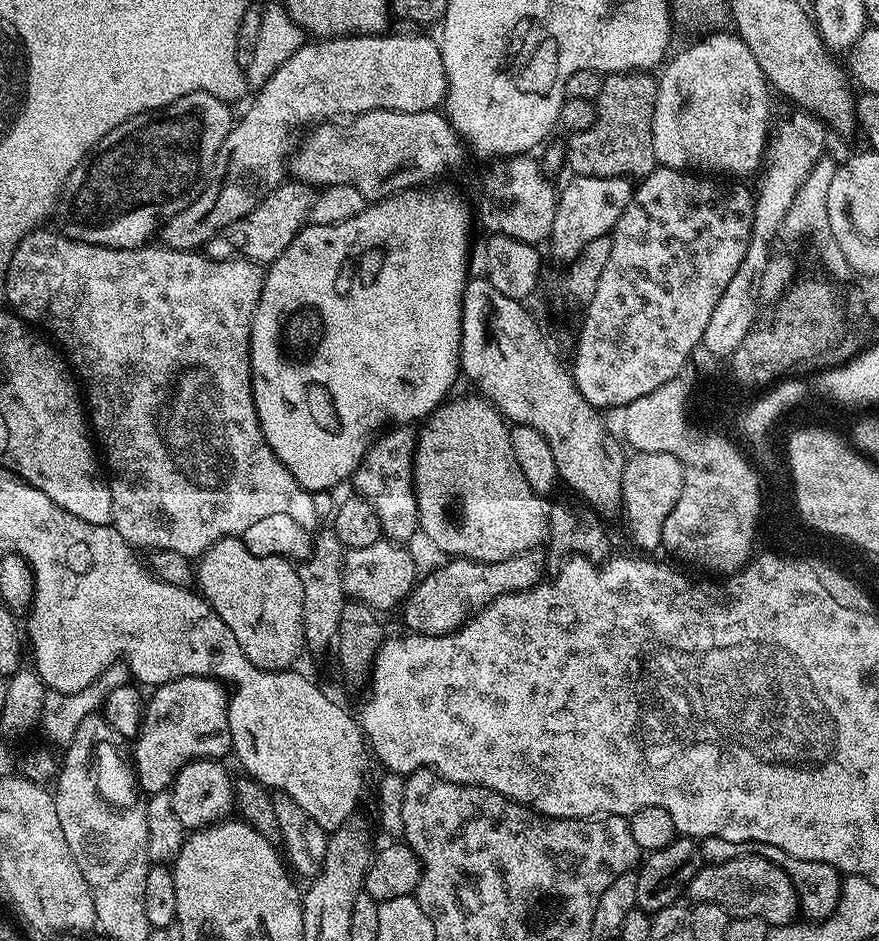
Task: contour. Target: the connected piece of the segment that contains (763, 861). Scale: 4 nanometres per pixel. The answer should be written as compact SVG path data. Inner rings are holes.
M741 854L725 864L705 864L690 878L686 896L692 904L722 906L732 918L762 918L768 925L791 924L797 919L796 891L775 859Z

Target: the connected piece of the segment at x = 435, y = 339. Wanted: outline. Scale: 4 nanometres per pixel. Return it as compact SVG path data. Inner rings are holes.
M421 186L419 188L407 188L404 192L398 192L394 196L387 196L384 200L377 200L369 203L361 212L354 214L354 218L346 218L346 222L338 222L337 224L314 224L309 223L300 229L300 232L290 242L290 246L286 246L286 250L282 250L282 254L278 254L278 258L274 263L267 265L264 273L264 285L262 286L262 294L256 303L256 309L252 315L252 325L250 326L250 342L248 343L248 353L250 354L250 370L252 371L252 398L254 400L254 410L258 414L258 422L262 426L262 434L266 438L266 442L270 446L270 450L274 452L276 457L284 463L286 470L290 470L290 474L294 474L294 478L304 489L313 494L324 492L327 488L336 488L343 480L347 481L355 472L356 467L362 462L362 458L367 454L370 445L373 443L374 435L372 432L379 433L381 430L387 429L389 426L408 426L415 422L423 421L428 415L439 408L445 400L449 399L452 383L456 380L456 372L461 371L460 367L460 339L462 338L462 298L464 297L464 287L468 285L470 273L468 273L468 227L474 224L474 216L468 213L468 208L464 205L464 200L460 196L455 196L452 192L447 192L444 188L436 188Z

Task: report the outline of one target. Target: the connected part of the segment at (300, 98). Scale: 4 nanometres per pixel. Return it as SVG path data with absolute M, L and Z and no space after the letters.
M349 34L331 38L316 38L305 42L292 57L286 58L268 81L255 93L256 101L244 117L232 125L224 145L220 148L224 169L217 171L205 184L202 194L192 200L178 214L161 227L158 240L163 247L194 252L203 249L230 222L238 222L250 214L286 176L286 165L298 143L295 132L299 128L335 121L343 112L349 117L361 116L370 110L398 110L399 112L427 112L436 110L448 94L446 70L442 66L439 43L428 36L392 36L393 34Z

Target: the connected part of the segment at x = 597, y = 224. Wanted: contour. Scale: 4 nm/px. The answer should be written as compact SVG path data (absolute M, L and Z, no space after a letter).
M573 175L565 188L559 189L554 210L554 226L547 243L552 244L552 256L556 260L571 262L577 260L580 251L594 238L607 236L622 218L622 210L632 201L634 184L629 177L594 178L593 176Z

